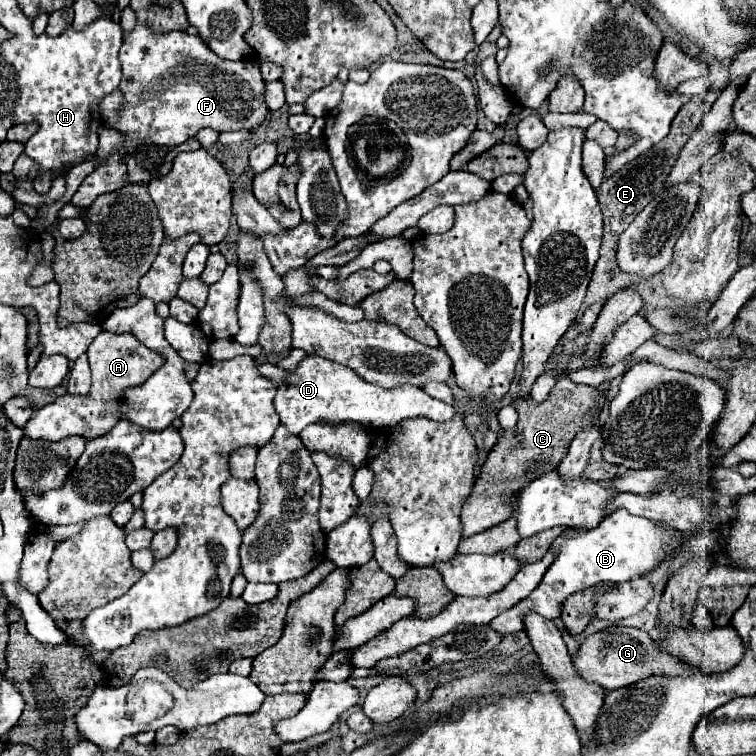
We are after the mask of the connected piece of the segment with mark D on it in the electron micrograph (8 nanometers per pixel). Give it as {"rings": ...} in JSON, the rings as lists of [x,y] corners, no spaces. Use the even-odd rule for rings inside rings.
{"rings":[[[306,356],[296,372],[284,372],[274,364],[258,364],[262,376],[276,382],[276,398],[274,406],[282,420],[282,424],[290,430],[290,434],[300,434],[308,424],[318,420],[330,422],[360,422],[368,428],[384,428],[396,426],[408,418],[428,418],[434,422],[450,422],[456,416],[454,406],[446,406],[436,398],[428,396],[424,390],[416,386],[402,386],[398,390],[382,390],[370,382],[364,382],[354,374],[354,370],[334,364],[330,360],[322,360],[318,356]]]}

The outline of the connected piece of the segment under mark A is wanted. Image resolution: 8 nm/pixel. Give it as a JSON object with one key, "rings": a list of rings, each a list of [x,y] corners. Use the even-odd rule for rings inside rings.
{"rings":[[[100,332],[86,354],[92,370],[92,392],[88,396],[72,396],[70,400],[66,398],[66,410],[56,410],[56,406],[62,406],[62,400],[38,408],[36,414],[30,418],[28,426],[24,428],[24,434],[28,438],[44,438],[58,442],[68,436],[82,436],[86,440],[94,440],[106,434],[114,426],[114,422],[120,420],[118,400],[124,388],[144,384],[154,374],[154,370],[158,370],[158,364],[162,364],[162,356],[154,354],[152,350],[146,350],[146,346],[142,346],[132,334]]]}

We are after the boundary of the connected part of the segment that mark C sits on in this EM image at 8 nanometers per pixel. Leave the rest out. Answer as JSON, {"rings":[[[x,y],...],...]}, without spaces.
{"rings":[[[566,376],[558,378],[550,396],[542,404],[536,404],[532,398],[516,400],[516,428],[502,432],[482,466],[480,478],[476,480],[470,498],[462,506],[464,538],[508,520],[514,512],[514,496],[530,482],[530,478],[538,478],[538,474],[542,476],[558,468],[576,432],[588,424],[588,418],[594,418],[594,406],[602,406],[604,402],[606,398],[598,390],[598,386],[580,386]]]}

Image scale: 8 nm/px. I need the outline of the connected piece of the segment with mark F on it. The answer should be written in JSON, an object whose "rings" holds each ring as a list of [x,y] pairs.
{"rings":[[[136,24],[132,34],[122,42],[120,48],[122,62],[122,82],[120,92],[124,94],[120,106],[120,118],[114,128],[124,134],[124,148],[130,156],[136,154],[138,146],[154,144],[154,146],[180,146],[188,138],[192,138],[202,128],[212,128],[216,132],[236,132],[236,130],[256,130],[262,126],[268,114],[268,106],[264,102],[264,86],[260,74],[258,60],[242,60],[230,62],[218,58],[208,50],[200,36],[190,36],[186,32],[170,32],[170,34],[154,34],[148,26]]]}

